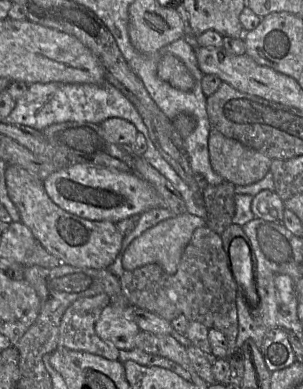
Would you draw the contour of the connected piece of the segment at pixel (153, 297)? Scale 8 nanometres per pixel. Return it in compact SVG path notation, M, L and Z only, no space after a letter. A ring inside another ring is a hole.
M207 225L199 227L193 232L190 242L185 247L175 274L167 274L156 263L147 264L134 270L125 270L119 277L122 295L130 305L152 312L169 322L184 315L189 321L200 322L208 329L217 329L226 336L228 347L235 348L238 334L236 308L238 286L230 270L228 254L222 245L220 235Z

